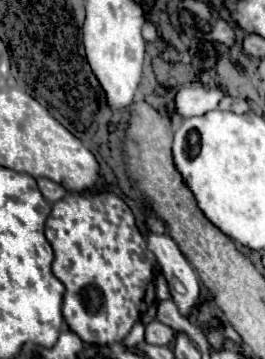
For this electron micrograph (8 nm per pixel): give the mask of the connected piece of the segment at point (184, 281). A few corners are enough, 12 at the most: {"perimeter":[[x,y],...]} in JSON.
{"perimeter":[[148,234],[148,248],[180,314],[200,300],[200,282],[168,234]]}

